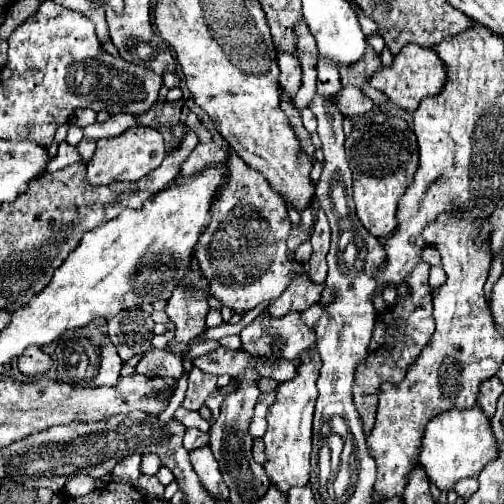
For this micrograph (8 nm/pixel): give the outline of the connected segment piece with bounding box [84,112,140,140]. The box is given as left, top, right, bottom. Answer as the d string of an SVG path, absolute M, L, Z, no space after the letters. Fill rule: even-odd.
M120 112L120 114L110 116L110 120L104 122L104 124L96 122L96 124L86 126L86 128L84 128L84 134L86 134L86 138L96 138L96 140L100 140L100 138L120 136L120 134L124 134L126 130L136 128L136 126L140 126L140 124L136 122L134 116L130 116L130 114L122 114L122 112Z

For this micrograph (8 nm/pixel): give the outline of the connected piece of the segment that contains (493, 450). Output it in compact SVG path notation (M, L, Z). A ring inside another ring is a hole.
M476 404L472 408L452 408L444 414L438 414L434 420L428 422L424 440L422 440L422 452L420 462L426 468L428 480L436 484L442 492L452 490L452 486L470 476L478 476L480 470L492 462L498 456L496 438L490 428L490 418L484 414L484 410Z

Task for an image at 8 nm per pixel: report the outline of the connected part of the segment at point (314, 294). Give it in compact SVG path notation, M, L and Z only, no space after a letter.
M300 274L298 278L294 278L294 282L290 282L290 286L286 288L286 294L282 294L282 298L268 304L266 312L270 312L270 316L274 316L274 318L282 318L294 310L302 312L302 310L310 308L314 302L318 302L320 294L322 294L322 286L314 286L314 282L310 282L310 278L306 278L306 274Z

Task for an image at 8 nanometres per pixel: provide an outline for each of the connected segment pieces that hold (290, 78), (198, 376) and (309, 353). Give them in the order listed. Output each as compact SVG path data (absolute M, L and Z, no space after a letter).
M282 52L278 54L278 66L280 66L280 86L284 88L284 94L294 96L302 84L300 60L294 54Z
M194 368L190 372L188 378L188 390L186 390L186 398L184 398L184 408L188 410L200 410L204 400L216 390L216 376L208 374L208 372L200 372L198 368Z
M316 348L302 352L302 360L296 368L296 376L282 382L276 390L276 400L266 416L268 430L264 436L268 462L264 466L268 478L282 490L288 492L292 486L306 486L310 478L310 452L312 452L312 414L318 398L316 380L320 370L320 354Z

